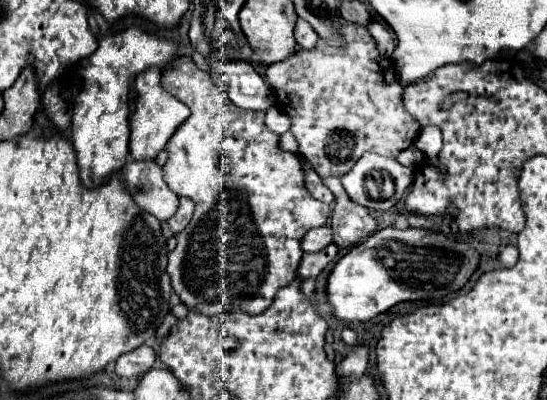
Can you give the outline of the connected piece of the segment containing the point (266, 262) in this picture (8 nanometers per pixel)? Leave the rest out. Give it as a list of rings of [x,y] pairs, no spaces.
[[[177,57],[171,65],[167,65],[163,69],[163,75],[161,75],[161,85],[165,91],[169,91],[171,95],[175,95],[179,101],[183,101],[189,109],[191,109],[191,115],[187,117],[187,121],[183,125],[179,125],[179,131],[175,131],[167,143],[167,163],[163,165],[163,177],[165,177],[165,183],[169,185],[169,189],[173,189],[179,197],[189,197],[193,203],[195,203],[195,213],[193,213],[193,219],[191,223],[187,225],[187,229],[183,229],[181,233],[175,235],[177,239],[177,247],[169,253],[169,265],[167,265],[167,273],[171,277],[171,285],[175,289],[175,293],[179,295],[179,299],[189,307],[189,309],[197,309],[205,315],[221,315],[221,313],[235,313],[235,311],[245,311],[245,313],[261,313],[263,309],[267,309],[275,297],[275,293],[289,285],[293,279],[297,279],[297,269],[299,269],[299,261],[303,257],[303,251],[301,251],[301,237],[299,235],[305,235],[311,227],[321,227],[327,223],[327,217],[331,213],[329,205],[317,201],[311,197],[311,193],[305,189],[305,171],[301,167],[301,163],[297,161],[295,155],[287,153],[287,151],[281,151],[279,145],[277,145],[277,139],[279,135],[269,131],[265,127],[265,113],[263,111],[247,111],[247,109],[239,109],[231,103],[231,99],[227,97],[227,93],[223,89],[219,89],[215,85],[215,81],[211,79],[209,73],[197,69],[197,65],[193,63],[191,57]]]

